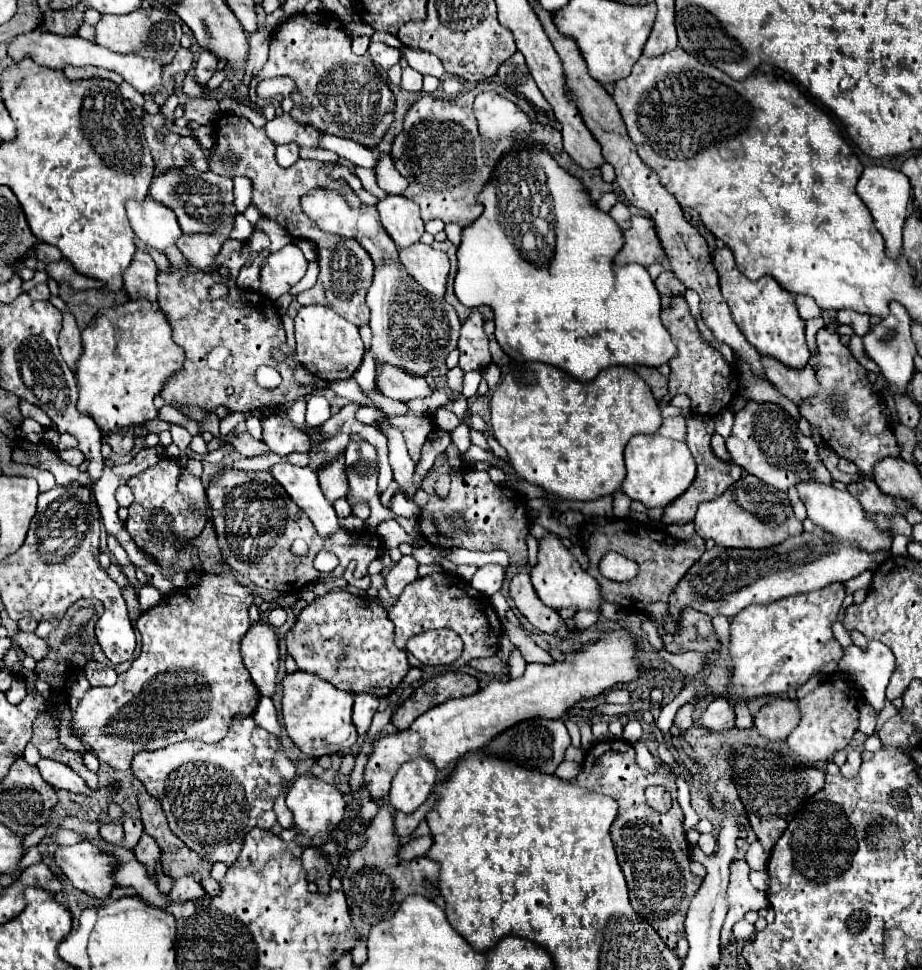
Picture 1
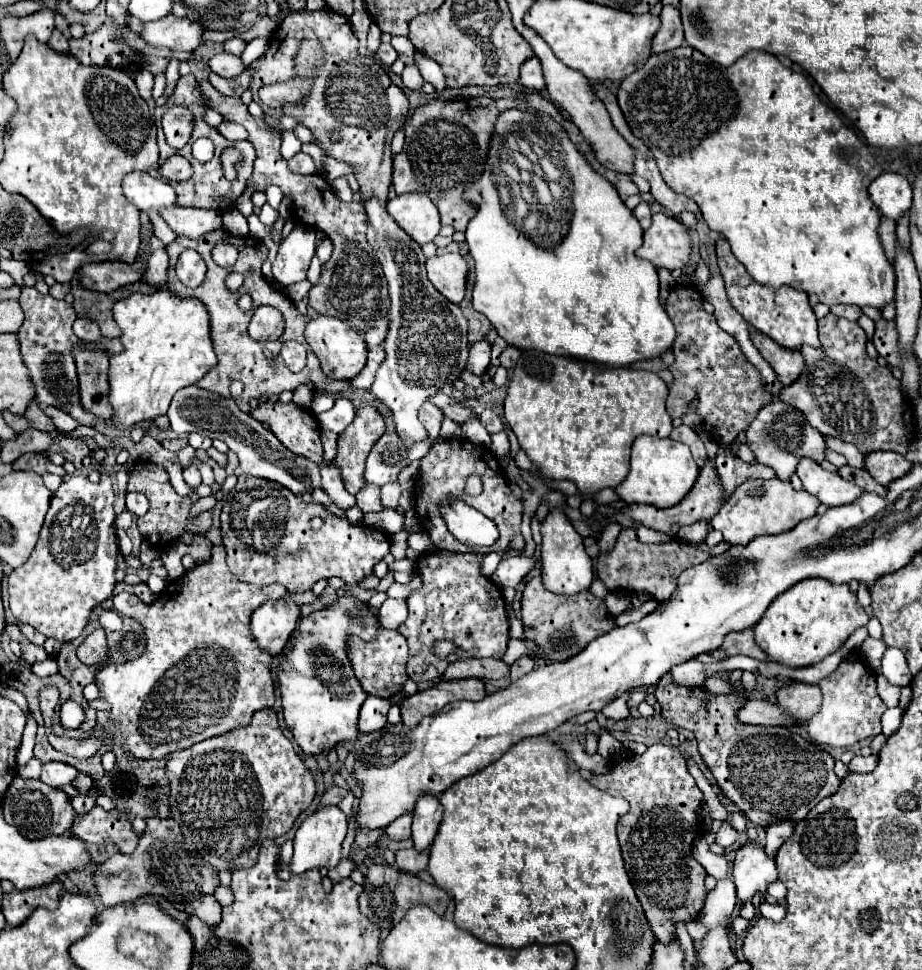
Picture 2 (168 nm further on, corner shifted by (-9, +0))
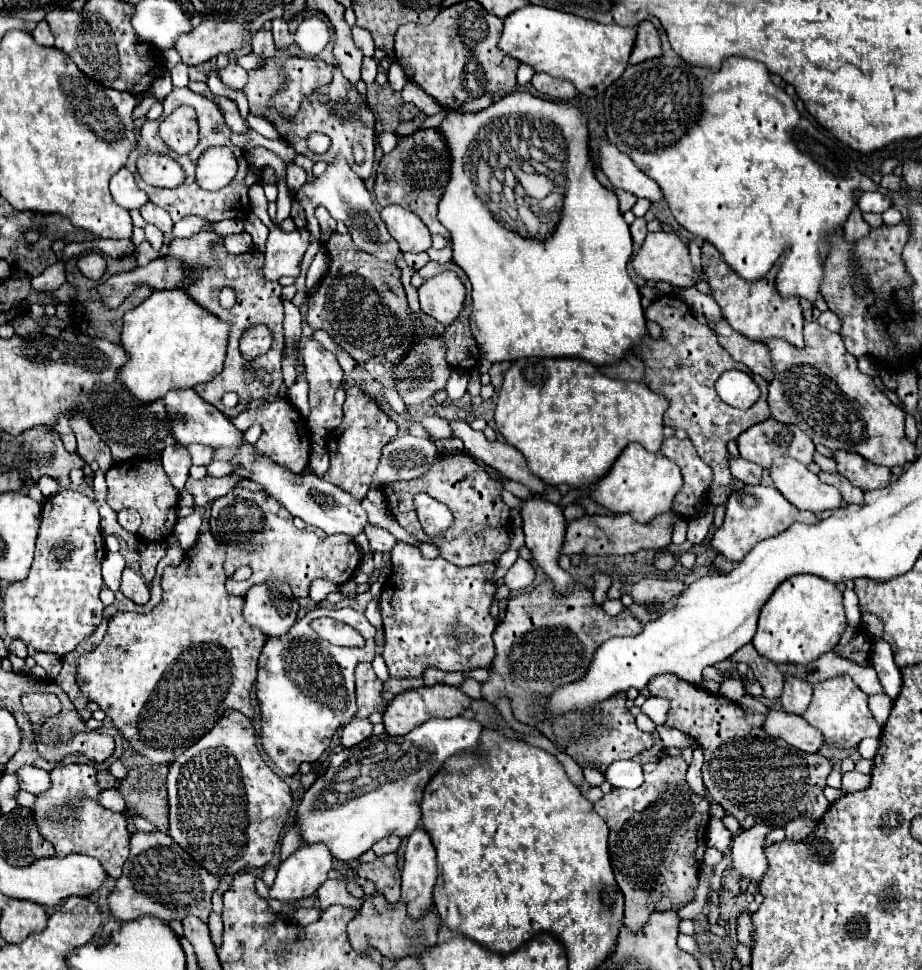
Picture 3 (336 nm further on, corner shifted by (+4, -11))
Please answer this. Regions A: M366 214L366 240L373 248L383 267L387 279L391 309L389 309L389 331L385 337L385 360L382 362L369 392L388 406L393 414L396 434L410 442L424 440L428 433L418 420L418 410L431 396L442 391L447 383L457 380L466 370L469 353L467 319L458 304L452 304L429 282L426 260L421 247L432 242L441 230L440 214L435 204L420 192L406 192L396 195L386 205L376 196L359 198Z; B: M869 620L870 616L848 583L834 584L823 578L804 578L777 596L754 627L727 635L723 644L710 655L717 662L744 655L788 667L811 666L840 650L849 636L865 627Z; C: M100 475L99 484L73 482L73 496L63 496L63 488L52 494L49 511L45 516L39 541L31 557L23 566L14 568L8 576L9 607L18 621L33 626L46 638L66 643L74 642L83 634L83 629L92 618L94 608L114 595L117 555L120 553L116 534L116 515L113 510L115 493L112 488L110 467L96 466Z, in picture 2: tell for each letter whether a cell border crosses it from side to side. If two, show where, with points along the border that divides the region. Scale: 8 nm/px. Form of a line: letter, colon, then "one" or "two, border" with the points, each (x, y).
A: two, border (386, 205), (386, 211), (394, 221), (421, 246)
B: two, border (752, 628), (756, 643), (772, 660)
C: one

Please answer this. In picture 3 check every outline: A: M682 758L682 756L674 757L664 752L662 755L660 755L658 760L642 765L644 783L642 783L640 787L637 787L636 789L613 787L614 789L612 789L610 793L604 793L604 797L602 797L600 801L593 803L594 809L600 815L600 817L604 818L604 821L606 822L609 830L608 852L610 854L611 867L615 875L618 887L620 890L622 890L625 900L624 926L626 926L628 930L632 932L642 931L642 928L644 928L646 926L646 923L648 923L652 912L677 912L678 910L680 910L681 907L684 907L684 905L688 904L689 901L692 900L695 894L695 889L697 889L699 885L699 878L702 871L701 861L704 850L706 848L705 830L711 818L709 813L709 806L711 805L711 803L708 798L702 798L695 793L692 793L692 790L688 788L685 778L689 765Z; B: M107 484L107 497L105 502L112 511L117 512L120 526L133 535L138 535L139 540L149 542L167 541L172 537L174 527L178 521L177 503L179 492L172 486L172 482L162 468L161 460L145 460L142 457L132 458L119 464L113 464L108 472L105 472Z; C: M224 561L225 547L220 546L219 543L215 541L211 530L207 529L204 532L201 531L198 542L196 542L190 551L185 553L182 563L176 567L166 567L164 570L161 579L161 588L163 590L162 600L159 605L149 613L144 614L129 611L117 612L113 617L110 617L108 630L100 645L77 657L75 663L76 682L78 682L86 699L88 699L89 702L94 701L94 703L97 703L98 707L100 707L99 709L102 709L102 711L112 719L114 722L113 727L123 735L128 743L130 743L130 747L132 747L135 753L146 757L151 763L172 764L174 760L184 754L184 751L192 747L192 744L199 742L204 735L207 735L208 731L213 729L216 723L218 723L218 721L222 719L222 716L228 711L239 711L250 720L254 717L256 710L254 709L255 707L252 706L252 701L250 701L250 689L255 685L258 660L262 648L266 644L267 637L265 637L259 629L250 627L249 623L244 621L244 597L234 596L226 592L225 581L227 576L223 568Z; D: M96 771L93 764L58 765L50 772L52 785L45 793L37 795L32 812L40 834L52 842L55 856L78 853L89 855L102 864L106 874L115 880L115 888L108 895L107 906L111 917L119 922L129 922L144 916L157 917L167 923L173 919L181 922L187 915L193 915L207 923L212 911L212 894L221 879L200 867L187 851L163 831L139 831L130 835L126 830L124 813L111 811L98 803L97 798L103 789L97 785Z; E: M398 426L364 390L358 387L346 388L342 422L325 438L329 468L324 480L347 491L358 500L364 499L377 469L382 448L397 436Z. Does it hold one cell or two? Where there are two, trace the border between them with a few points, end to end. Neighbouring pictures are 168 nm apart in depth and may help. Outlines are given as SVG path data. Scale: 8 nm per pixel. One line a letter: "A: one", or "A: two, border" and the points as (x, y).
A: one
B: two, border (116, 511), (131, 507), (139, 514), (140, 524), (136, 532), (137, 534)
C: one
D: two, border (130, 835), (128, 837), (128, 856), (123, 862), (120, 875), (115, 880)
E: one

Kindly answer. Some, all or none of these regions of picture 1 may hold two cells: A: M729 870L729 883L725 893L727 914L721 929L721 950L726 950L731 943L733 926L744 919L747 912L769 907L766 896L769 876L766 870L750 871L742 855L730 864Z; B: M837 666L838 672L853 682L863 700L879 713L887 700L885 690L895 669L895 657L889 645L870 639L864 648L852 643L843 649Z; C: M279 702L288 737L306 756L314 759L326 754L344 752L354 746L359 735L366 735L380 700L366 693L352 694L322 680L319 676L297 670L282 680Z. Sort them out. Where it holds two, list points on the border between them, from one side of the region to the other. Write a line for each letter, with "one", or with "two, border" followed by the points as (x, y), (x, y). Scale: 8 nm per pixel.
A: two, border (750, 871), (748, 873), (749, 881), (758, 889), (765, 891)
B: one
C: two, border (355, 695), (353, 697), (351, 718), (358, 735)

